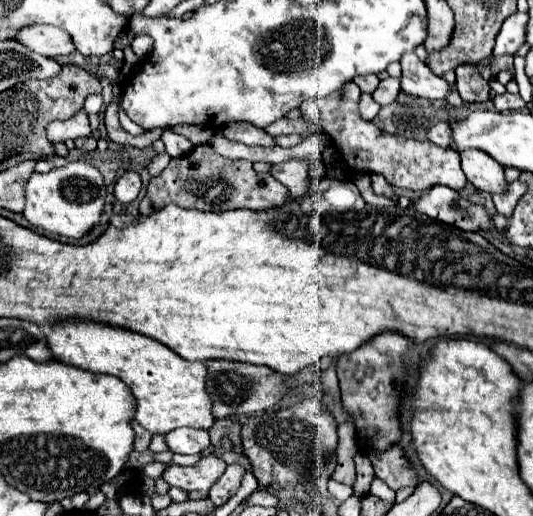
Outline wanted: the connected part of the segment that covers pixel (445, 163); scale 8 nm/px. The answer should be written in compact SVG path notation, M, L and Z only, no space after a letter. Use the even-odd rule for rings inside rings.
M354 82L344 84L342 90L332 92L322 100L306 100L302 102L302 118L310 124L322 124L326 136L334 142L340 152L338 164L350 174L352 172L376 172L384 174L384 178L398 188L422 192L434 186L448 186L454 190L466 188L468 180L460 166L460 156L452 148L438 148L428 140L414 140L400 134L388 134L380 130L376 124L366 122L358 116L358 100L360 88Z

